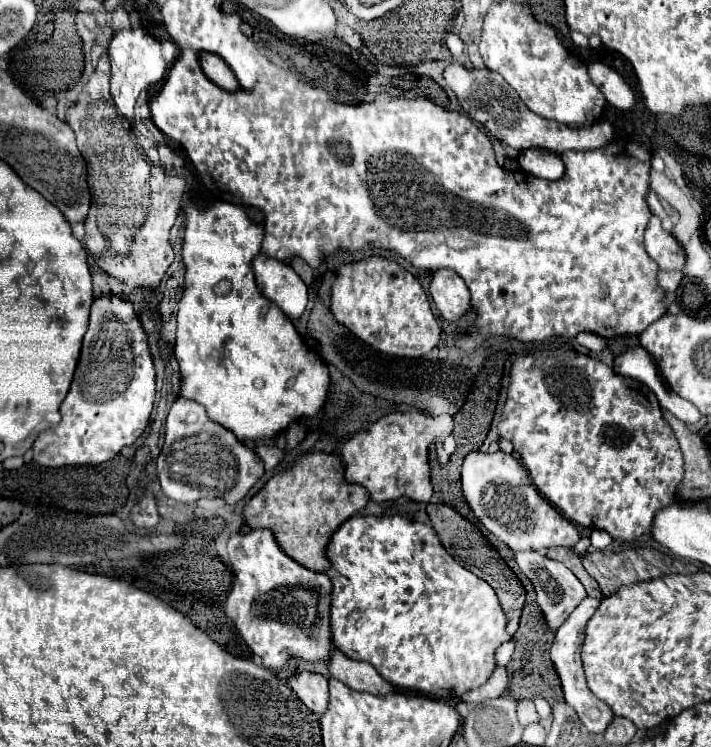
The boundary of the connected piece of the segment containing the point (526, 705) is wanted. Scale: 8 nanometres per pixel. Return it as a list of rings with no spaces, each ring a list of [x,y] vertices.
[[[520,700],[518,702],[518,718],[526,726],[530,722],[538,722],[538,712],[530,700]]]

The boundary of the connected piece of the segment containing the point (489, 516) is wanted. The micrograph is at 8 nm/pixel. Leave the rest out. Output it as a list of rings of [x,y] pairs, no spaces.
[[[502,450],[494,454],[470,452],[462,464],[462,490],[466,502],[486,530],[514,552],[548,550],[552,546],[572,548],[580,540],[576,524],[546,502],[546,498],[534,488],[530,474],[512,454],[504,454]]]

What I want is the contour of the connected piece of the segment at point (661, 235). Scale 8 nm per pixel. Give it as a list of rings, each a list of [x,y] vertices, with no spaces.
[[[656,216],[650,218],[650,224],[644,234],[644,248],[648,256],[658,264],[660,270],[680,270],[686,268],[686,254],[684,248],[678,244],[678,240],[662,230],[660,220]]]

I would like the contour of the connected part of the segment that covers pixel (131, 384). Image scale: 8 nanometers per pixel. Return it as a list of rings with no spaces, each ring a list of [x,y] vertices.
[[[100,296],[92,304],[80,362],[68,396],[60,406],[62,422],[42,432],[32,450],[40,466],[104,464],[124,446],[132,446],[148,426],[156,394],[156,372],[146,334],[132,306],[118,296]]]

